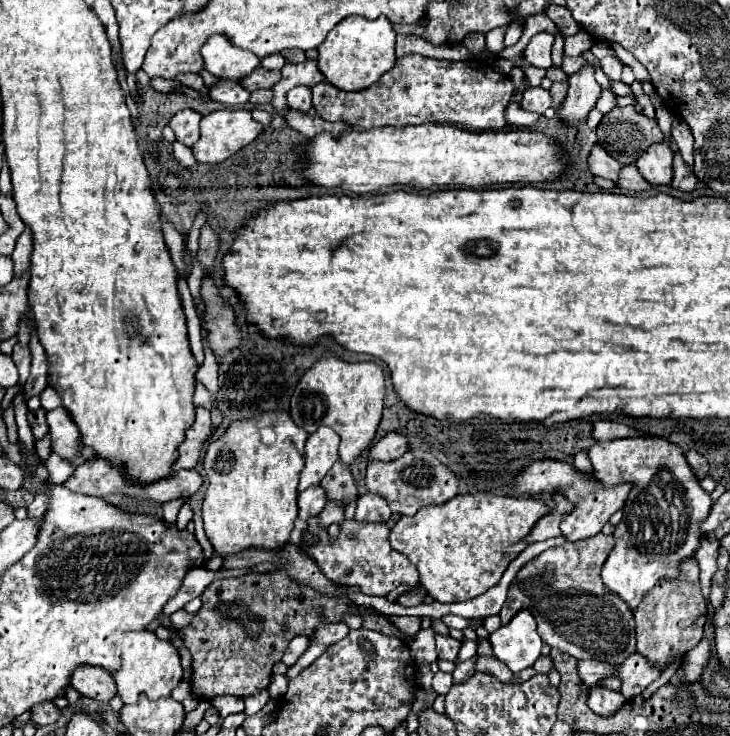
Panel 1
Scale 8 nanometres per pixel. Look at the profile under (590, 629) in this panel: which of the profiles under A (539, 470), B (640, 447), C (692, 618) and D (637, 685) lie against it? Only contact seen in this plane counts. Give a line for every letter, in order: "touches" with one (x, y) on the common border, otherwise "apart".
A: touches (583, 540)
B: touches (607, 585)
C: touches (635, 631)
D: touches (626, 658)

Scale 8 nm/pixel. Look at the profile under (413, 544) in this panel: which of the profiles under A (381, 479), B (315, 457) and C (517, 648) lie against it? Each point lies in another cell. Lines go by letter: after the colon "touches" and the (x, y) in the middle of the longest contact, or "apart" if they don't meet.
A: touches (429, 505)
B: apart
C: apart

